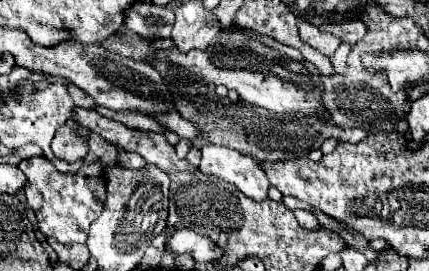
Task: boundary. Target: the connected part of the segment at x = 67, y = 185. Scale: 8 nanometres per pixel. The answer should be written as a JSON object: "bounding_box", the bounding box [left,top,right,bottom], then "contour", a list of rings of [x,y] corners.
{"bounding_box":[18,156,106,242],"contour":[[[34,156],[22,160],[18,168],[26,174],[26,202],[34,210],[38,218],[40,232],[48,238],[54,236],[60,242],[86,242],[90,224],[100,216],[106,200],[106,180],[104,180],[104,166],[100,162],[82,166],[78,172],[62,174],[54,168],[50,160],[44,156]]]}

